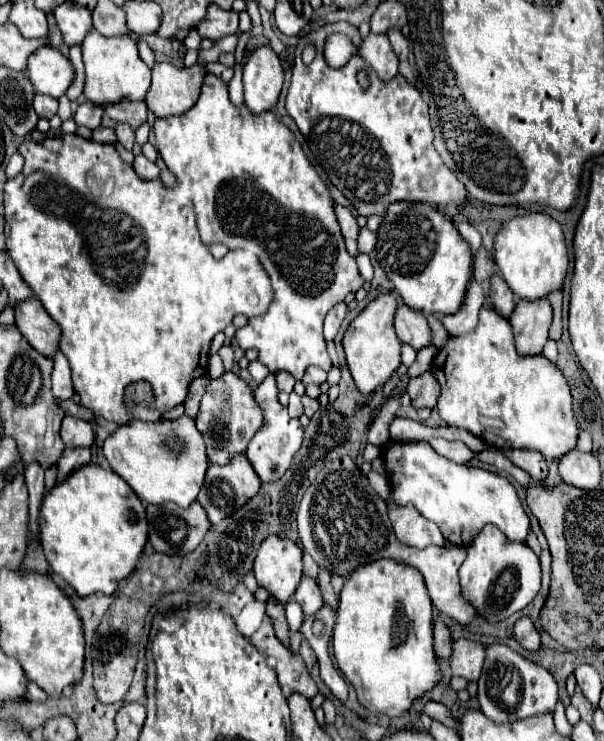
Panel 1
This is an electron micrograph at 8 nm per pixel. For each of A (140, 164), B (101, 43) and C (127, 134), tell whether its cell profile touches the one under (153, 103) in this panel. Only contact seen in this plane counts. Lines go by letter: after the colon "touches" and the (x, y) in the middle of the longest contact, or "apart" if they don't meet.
A: apart
B: touches (149, 84)
C: apart

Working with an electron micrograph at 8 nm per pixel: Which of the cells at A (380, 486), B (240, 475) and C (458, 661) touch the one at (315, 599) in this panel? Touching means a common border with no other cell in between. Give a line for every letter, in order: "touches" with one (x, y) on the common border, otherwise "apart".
A: apart
B: apart
C: apart

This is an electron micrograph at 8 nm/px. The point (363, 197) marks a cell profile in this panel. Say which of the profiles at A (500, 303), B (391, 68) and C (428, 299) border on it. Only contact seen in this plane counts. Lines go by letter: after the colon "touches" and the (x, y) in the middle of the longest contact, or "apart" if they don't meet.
A: apart
B: touches (375, 70)
C: touches (411, 201)

